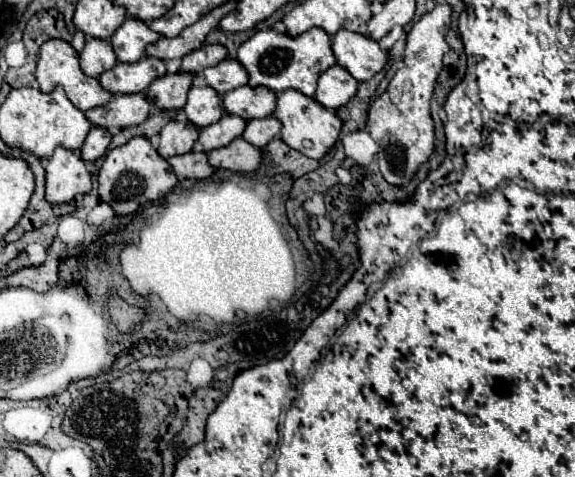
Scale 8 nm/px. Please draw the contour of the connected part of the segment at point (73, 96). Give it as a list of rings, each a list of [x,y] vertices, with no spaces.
[[[52,39],[52,41],[46,41],[42,47],[40,47],[40,59],[38,59],[38,67],[36,67],[36,79],[40,83],[40,91],[44,93],[50,93],[56,85],[62,85],[68,99],[80,109],[80,111],[88,111],[92,107],[100,107],[100,105],[106,105],[114,95],[108,93],[100,81],[96,77],[88,77],[82,73],[80,69],[80,59],[78,59],[78,53],[76,49],[64,41],[64,39]]]

